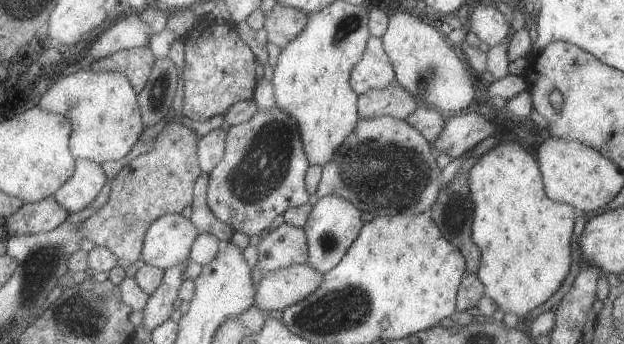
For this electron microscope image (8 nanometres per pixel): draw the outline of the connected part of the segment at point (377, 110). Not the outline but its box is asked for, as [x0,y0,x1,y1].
[357,83,418,120]

